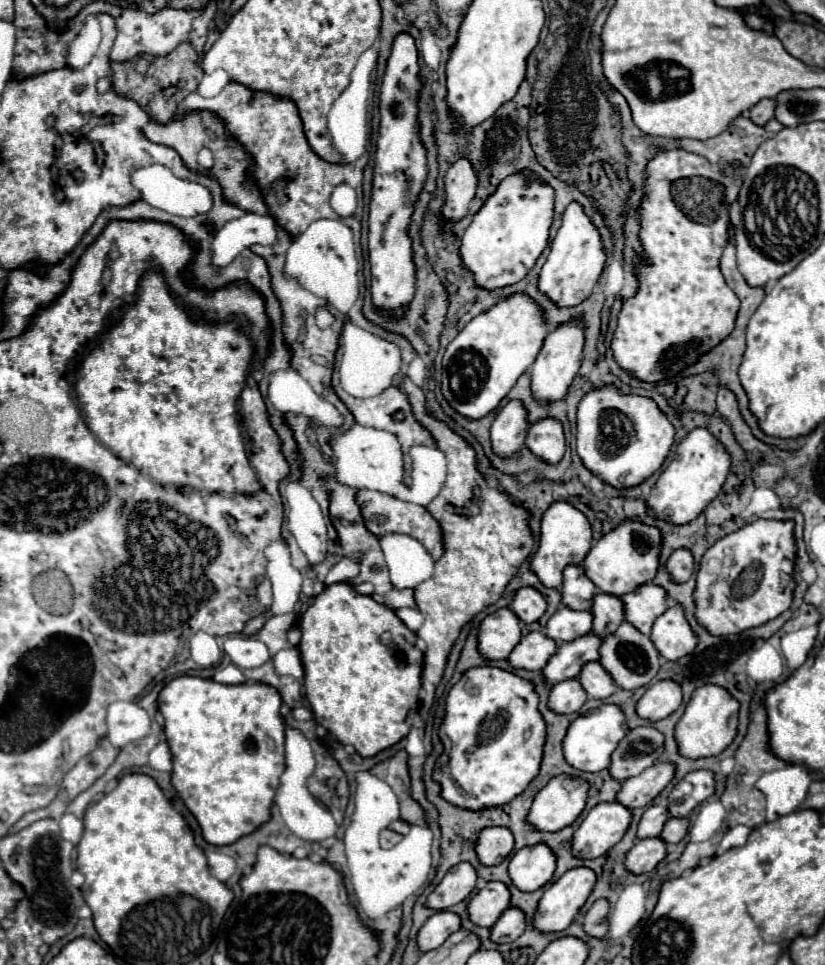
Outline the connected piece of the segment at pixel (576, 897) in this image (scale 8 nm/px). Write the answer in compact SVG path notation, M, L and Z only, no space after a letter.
M588 866L568 870L542 896L536 912L536 928L542 932L566 930L594 890L596 874Z

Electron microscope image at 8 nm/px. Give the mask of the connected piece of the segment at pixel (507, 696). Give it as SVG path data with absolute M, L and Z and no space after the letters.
M494 666L470 668L460 682L452 686L446 698L446 718L440 726L444 756L440 756L438 770L434 770L434 780L442 784L442 796L448 802L480 810L482 806L506 804L528 788L540 772L546 744L546 720L540 714L538 704L538 692L528 678Z

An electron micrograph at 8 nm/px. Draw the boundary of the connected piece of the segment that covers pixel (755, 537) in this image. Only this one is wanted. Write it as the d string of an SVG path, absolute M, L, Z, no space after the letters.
M754 520L740 530L718 540L702 556L696 580L696 618L710 634L738 634L742 630L760 626L790 608L796 580L790 576L796 564L794 520Z

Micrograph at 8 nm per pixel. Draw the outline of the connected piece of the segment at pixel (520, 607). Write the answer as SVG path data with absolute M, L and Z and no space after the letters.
M524 586L516 592L514 602L512 602L510 608L516 612L516 616L522 622L530 624L530 622L536 622L546 612L546 600L536 588Z

